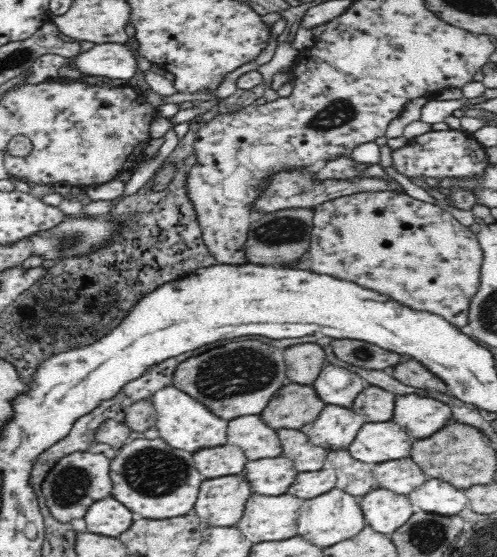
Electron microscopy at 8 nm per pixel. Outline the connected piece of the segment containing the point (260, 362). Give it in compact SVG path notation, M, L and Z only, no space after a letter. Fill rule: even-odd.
M244 340L228 342L226 346L212 348L184 360L174 371L172 385L207 406L216 416L230 422L238 416L259 415L276 392L290 383L280 348L260 340Z

